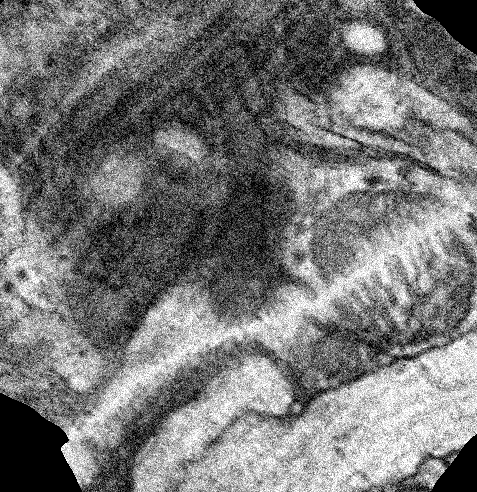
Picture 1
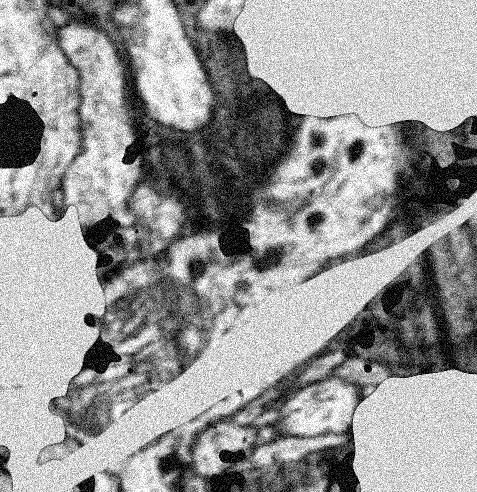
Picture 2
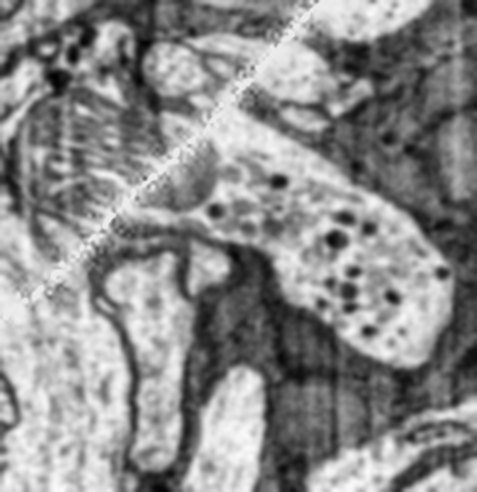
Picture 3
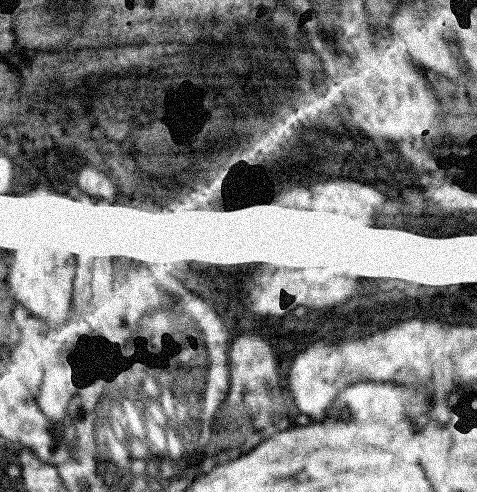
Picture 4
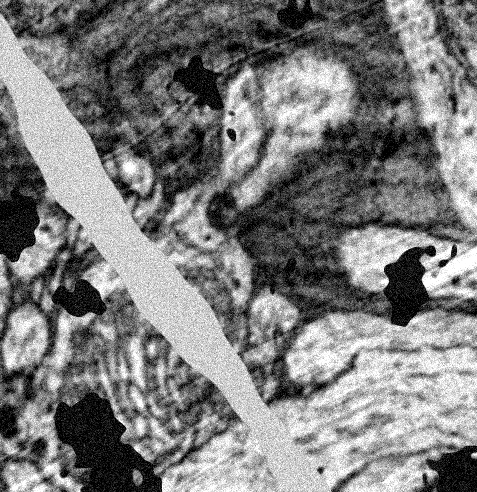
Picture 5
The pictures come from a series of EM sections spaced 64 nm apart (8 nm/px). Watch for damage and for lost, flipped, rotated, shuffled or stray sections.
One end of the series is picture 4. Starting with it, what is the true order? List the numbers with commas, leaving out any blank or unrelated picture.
4, 1, 5, 2, 3

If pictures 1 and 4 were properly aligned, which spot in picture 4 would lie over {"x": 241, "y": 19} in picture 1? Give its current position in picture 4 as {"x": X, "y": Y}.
{"x": 55, "y": 68}

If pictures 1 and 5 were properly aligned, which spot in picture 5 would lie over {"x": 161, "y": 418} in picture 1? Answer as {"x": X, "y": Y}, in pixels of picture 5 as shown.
{"x": 431, "y": 311}

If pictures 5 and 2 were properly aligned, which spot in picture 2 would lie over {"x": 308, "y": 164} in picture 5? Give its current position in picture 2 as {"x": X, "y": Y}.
{"x": 293, "y": 161}

